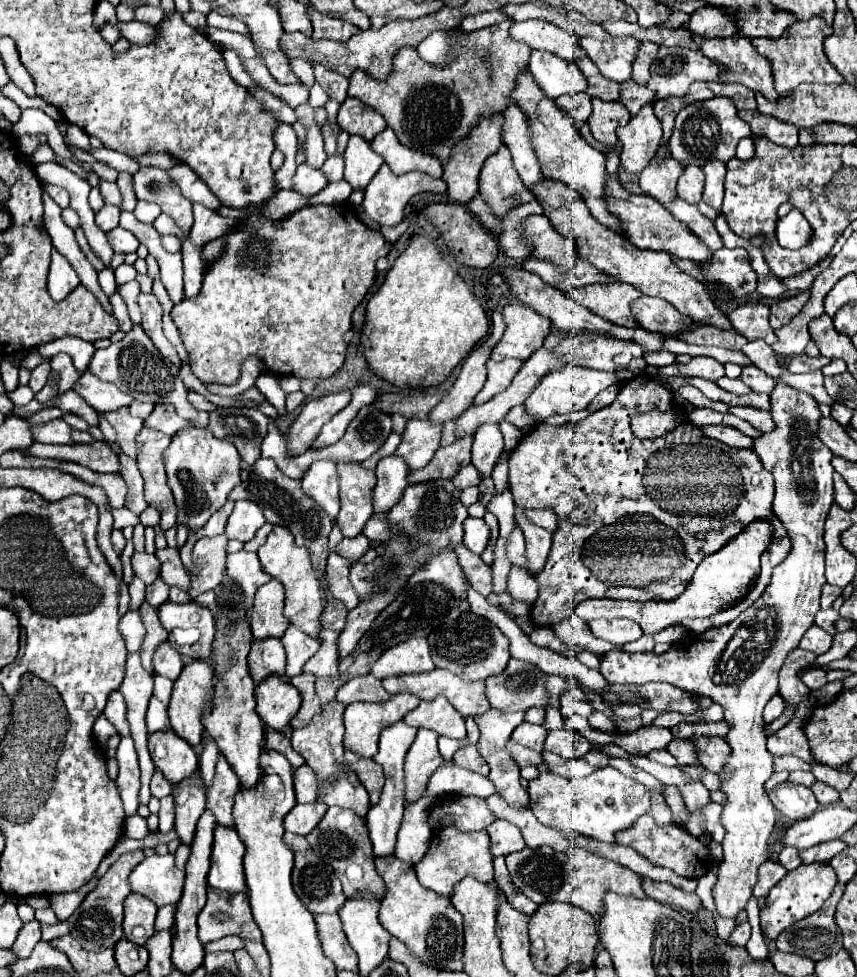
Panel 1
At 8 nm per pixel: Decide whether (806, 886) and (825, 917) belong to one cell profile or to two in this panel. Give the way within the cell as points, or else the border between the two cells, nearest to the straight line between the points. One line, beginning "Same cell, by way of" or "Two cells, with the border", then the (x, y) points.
Two cells, with the border (775, 940), (793, 923), (802, 921), (805, 917), (809, 917), (809, 915), (821, 909), (823, 903), (827, 901), (838, 884)

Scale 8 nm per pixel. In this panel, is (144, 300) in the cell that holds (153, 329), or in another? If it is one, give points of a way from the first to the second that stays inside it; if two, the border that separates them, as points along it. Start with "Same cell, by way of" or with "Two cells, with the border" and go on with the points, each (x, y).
Same cell, by way of (151, 315)

